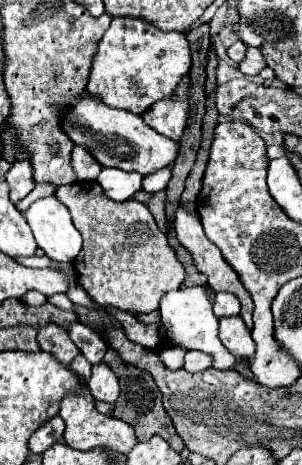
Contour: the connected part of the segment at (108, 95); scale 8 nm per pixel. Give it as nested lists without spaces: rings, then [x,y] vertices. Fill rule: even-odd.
[[[115,17],[99,41],[93,71],[87,83],[87,95],[109,107],[141,115],[153,103],[169,99],[179,81],[189,73],[189,67],[191,53],[183,33],[161,31],[143,19]]]

